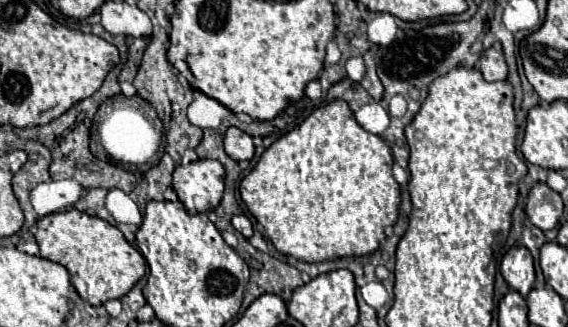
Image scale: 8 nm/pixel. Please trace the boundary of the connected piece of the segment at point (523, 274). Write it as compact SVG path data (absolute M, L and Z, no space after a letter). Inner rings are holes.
M511 247L503 261L501 261L501 273L511 289L519 291L523 297L527 297L529 289L533 289L535 283L535 269L533 269L533 257L527 247Z

